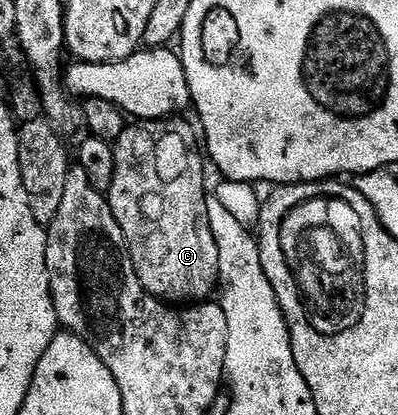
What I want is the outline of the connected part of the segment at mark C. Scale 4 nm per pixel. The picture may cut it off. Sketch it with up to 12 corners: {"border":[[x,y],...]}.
{"border":[[181,119],[126,124],[107,200],[139,283],[214,296],[206,162]]}

